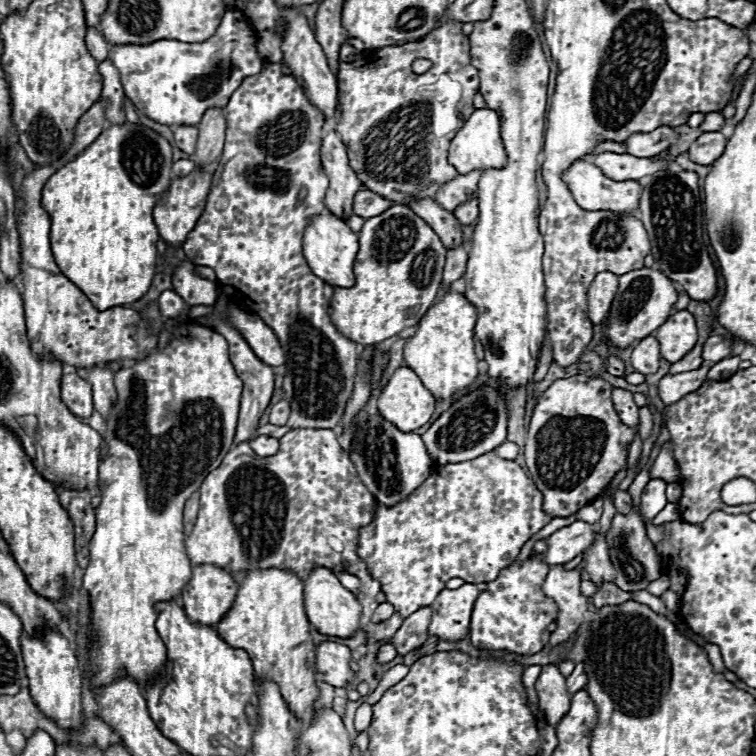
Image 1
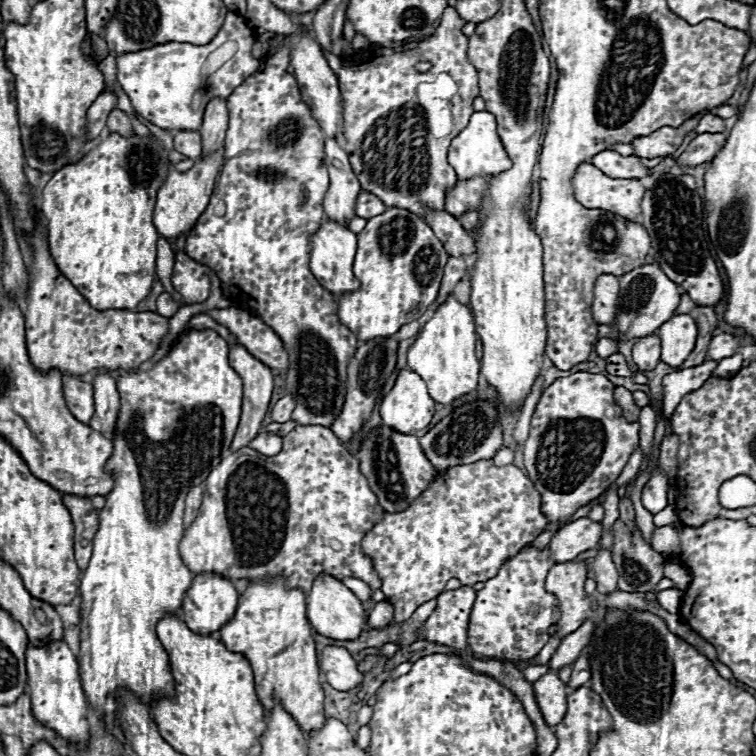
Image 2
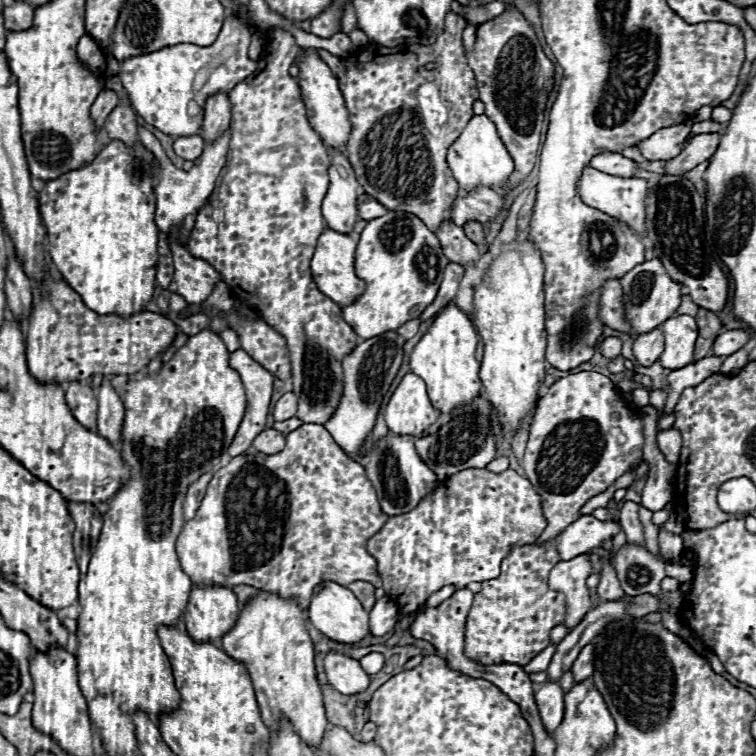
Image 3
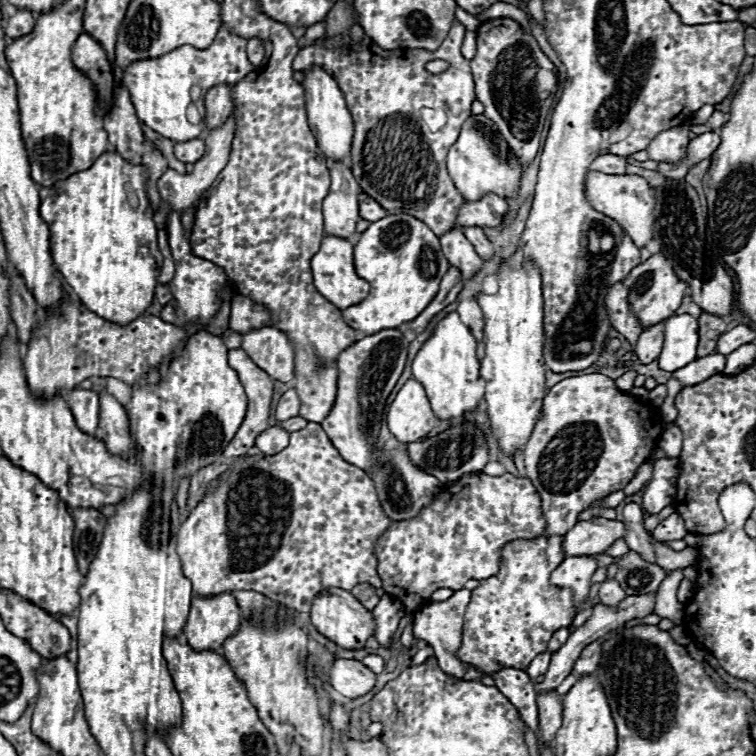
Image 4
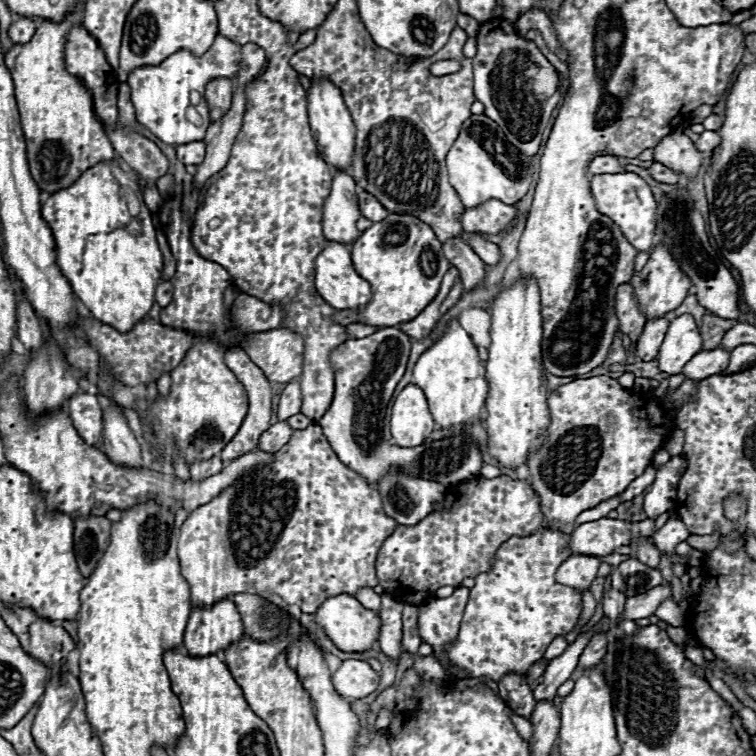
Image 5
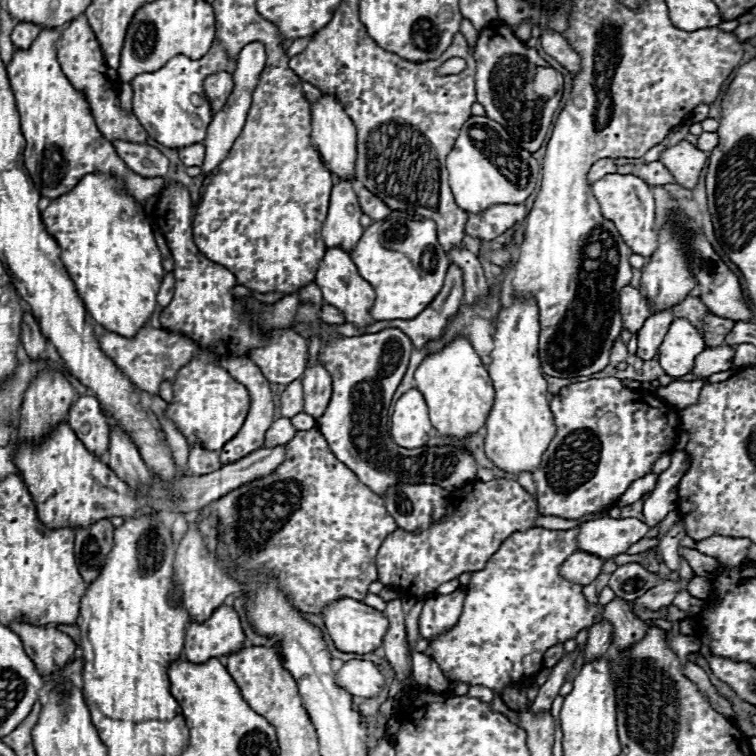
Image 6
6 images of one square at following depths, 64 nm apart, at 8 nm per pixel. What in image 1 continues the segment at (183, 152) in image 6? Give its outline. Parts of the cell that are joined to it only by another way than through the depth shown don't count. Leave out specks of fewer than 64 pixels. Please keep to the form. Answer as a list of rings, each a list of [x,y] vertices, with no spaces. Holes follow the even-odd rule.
[[[186,124],[174,126],[174,140],[176,140],[176,146],[178,146],[182,152],[190,154],[190,152],[194,152],[194,148],[196,148],[198,128],[196,128],[196,126],[186,126]]]

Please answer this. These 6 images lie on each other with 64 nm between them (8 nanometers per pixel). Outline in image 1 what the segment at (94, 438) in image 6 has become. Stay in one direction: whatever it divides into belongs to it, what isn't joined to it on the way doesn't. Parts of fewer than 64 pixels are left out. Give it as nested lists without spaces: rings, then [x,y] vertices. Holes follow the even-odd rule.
[[[76,372],[62,376],[62,402],[70,408],[72,414],[88,418],[92,414],[92,390],[86,380]]]

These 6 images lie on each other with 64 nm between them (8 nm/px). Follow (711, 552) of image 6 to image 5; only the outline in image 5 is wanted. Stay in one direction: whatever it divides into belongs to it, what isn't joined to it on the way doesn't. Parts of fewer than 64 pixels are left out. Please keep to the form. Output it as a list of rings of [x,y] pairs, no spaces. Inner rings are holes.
[[[710,534],[710,536],[688,536],[686,538],[686,542],[694,550],[700,550],[700,552],[710,552],[710,548],[718,546],[718,540],[720,540],[718,534]]]

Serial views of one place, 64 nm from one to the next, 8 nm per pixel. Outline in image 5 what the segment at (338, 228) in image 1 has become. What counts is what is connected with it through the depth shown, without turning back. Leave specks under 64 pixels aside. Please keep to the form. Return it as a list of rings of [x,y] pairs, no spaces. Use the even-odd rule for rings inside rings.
[[[326,242],[324,250],[316,256],[316,290],[318,294],[336,310],[348,310],[348,308],[364,308],[370,302],[370,284],[362,280],[350,260],[350,246],[340,242]]]

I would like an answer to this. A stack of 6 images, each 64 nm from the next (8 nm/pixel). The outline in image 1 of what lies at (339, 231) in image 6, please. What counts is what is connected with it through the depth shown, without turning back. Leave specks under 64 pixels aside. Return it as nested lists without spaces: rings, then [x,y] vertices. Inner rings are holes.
[[[328,130],[322,138],[320,146],[322,168],[330,180],[326,190],[326,208],[334,212],[334,216],[342,216],[344,220],[352,214],[354,192],[362,188],[362,182],[356,178],[356,172],[350,168],[346,158],[346,146],[338,138],[334,130]]]

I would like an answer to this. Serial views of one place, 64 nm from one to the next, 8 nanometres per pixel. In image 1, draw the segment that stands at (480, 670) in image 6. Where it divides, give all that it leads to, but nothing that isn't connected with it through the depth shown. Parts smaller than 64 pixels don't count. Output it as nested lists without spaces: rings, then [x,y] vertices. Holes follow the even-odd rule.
[[[532,554],[520,566],[514,562],[510,568],[504,568],[500,576],[488,584],[488,590],[478,596],[472,610],[470,638],[476,648],[536,654],[548,644],[550,632],[546,626],[554,622],[558,614],[556,604],[542,592],[548,570],[550,566],[544,562],[544,554]]]

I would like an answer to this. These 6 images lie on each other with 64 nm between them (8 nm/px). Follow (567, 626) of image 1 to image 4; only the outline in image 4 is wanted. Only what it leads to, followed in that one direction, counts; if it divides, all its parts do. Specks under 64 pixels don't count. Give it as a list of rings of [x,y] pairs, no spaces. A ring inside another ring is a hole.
[[[572,556],[552,572],[550,582],[558,588],[570,588],[574,594],[576,614],[582,610],[582,604],[588,600],[590,578],[596,572],[596,560],[590,556]],[[548,650],[548,652],[544,652],[544,654],[538,654],[535,659],[532,660],[528,668],[526,668],[526,672],[530,674],[530,676],[534,676],[532,672],[538,672],[536,676],[543,675],[548,668],[548,658],[552,656],[552,652]]]

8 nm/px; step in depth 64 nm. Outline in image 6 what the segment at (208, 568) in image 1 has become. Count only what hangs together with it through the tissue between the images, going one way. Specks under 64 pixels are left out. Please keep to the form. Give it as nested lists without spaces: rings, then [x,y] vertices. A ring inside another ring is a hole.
[[[218,606],[204,622],[190,622],[186,628],[184,656],[190,662],[202,662],[236,652],[246,642],[240,618],[232,606]]]

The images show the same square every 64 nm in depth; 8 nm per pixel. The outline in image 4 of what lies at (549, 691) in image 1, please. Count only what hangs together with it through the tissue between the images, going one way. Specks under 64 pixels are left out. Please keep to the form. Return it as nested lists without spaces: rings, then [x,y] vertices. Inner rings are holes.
[[[556,690],[538,694],[538,720],[540,720],[540,734],[546,744],[550,744],[562,724],[562,702]]]

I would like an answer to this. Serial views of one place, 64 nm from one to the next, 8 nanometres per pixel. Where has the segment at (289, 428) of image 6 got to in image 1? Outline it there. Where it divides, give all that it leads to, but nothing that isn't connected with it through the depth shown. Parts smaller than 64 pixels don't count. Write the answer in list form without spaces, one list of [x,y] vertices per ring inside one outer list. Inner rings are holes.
[[[258,436],[254,440],[248,440],[248,444],[252,446],[252,450],[258,456],[272,456],[274,452],[278,452],[278,440],[274,440],[270,436]]]

